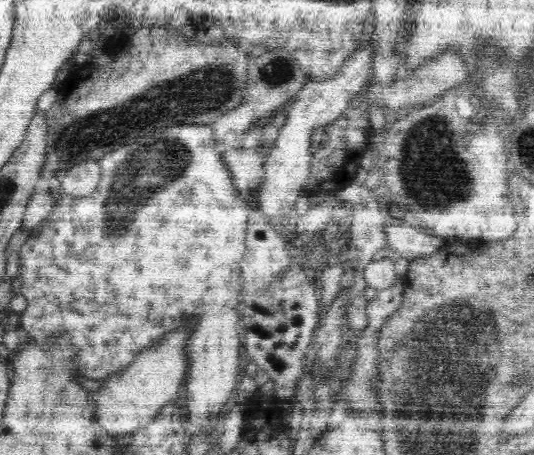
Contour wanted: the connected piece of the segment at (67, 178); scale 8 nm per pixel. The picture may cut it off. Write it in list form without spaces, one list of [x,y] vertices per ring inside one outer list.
[[[97,161],[78,163],[61,176],[61,193],[67,198],[86,197],[98,187],[100,177],[101,167]]]

